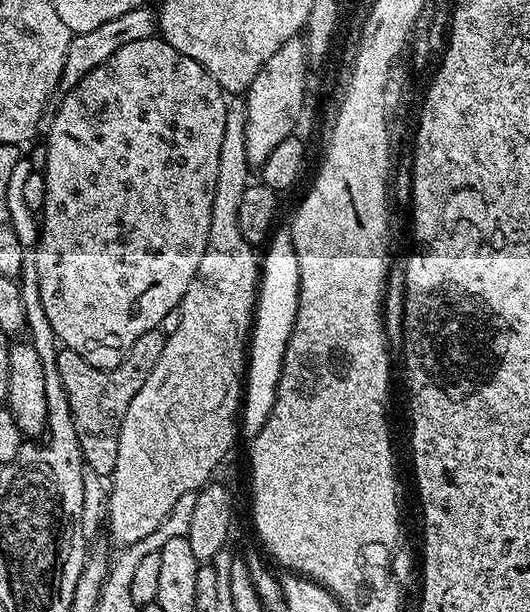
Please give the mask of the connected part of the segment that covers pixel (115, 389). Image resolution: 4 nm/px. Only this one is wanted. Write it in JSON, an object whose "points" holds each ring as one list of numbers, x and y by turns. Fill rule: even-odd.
{"points":[[156,329,137,337,129,353,116,367,94,367,77,353,63,349,56,357,61,385,65,385,65,397,69,397,69,413,73,413,73,429,77,429,77,441,81,445,86,468,102,477,110,477,117,465,117,441,121,433,121,421,129,409,129,401,141,393,141,385,153,373,157,360,165,349,167,336]]}

